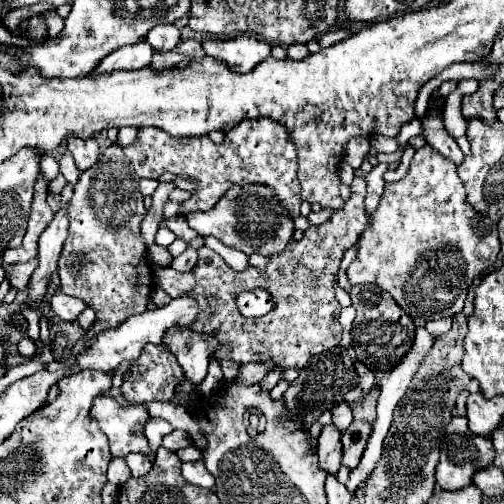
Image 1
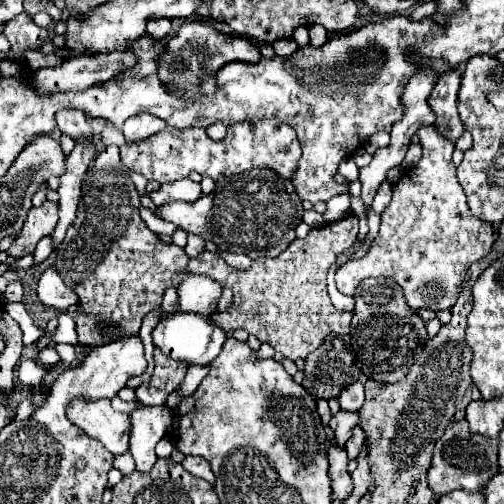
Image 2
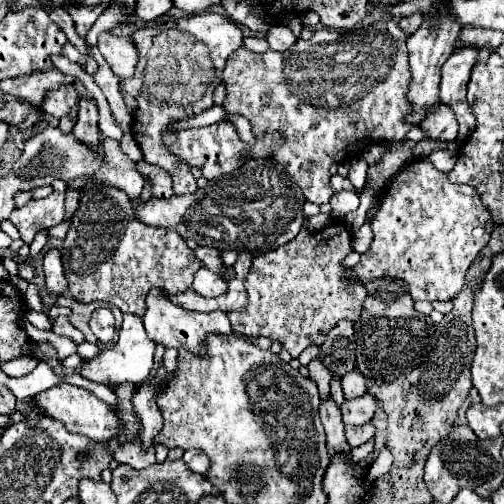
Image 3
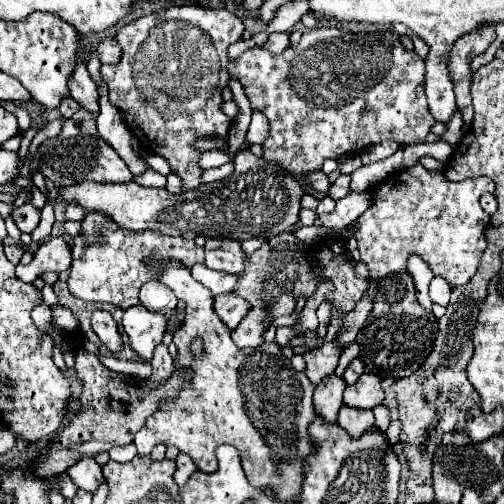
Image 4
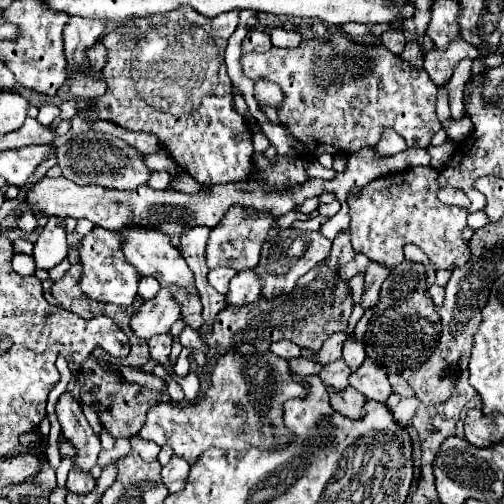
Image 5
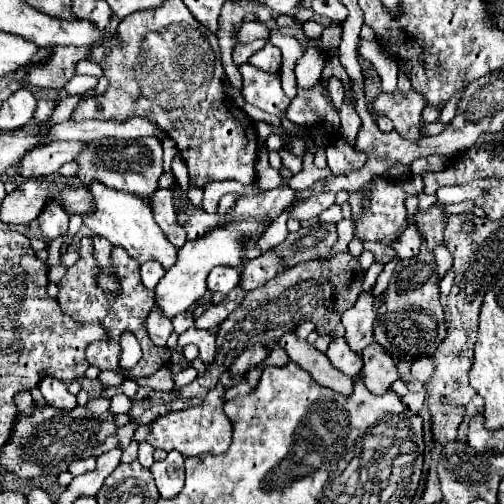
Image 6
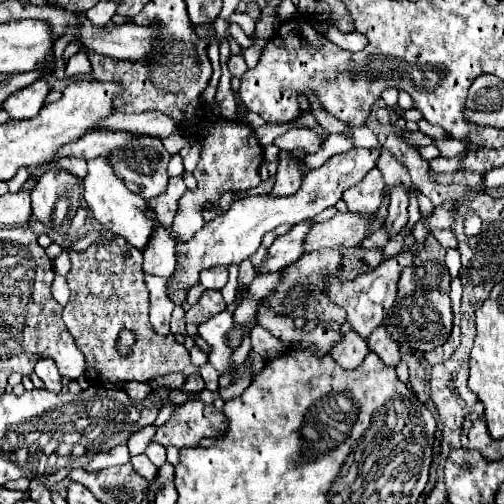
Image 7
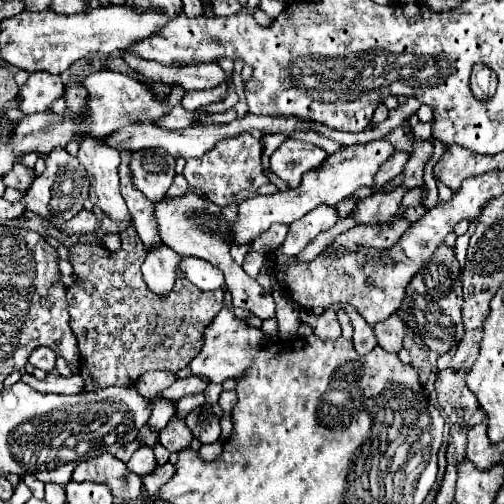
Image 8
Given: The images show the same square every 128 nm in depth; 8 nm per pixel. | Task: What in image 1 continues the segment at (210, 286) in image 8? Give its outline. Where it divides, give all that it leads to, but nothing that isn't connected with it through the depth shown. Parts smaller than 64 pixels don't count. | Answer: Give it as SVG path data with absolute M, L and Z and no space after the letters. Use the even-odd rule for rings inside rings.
M180 296L180 298L172 300L170 304L156 308L152 312L142 312L138 316L130 316L122 326L98 334L98 338L94 342L90 342L88 348L78 356L78 364L76 364L74 372L86 370L86 368L92 368L92 370L96 368L96 370L106 372L106 370L118 368L124 360L138 360L144 344L148 344L148 342L162 344L162 336L170 326L174 326L174 324L190 326L198 314L200 314L200 306L196 304L196 300L192 300L190 296Z

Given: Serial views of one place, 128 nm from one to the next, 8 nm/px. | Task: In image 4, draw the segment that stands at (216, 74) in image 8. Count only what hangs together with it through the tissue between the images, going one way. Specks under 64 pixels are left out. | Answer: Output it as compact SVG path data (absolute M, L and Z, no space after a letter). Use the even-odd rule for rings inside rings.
M274 32L274 34L270 34L262 48L268 50L268 52L282 52L282 50L286 50L288 48L288 32L284 32L284 34L276 34Z

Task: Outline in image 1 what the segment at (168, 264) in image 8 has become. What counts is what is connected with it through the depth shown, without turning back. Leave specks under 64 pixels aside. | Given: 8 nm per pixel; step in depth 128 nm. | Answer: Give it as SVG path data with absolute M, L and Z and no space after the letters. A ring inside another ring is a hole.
M150 416L148 418L148 424L144 428L144 434L146 434L146 440L148 440L148 446L152 448L152 454L156 454L156 450L160 448L160 442L166 434L170 434L174 428L164 420L164 418L154 418ZM140 452L130 454L130 456L125 458L125 460L128 462L130 472L132 472L132 476L134 476L134 478L142 478L142 476L146 476L146 474L152 470L152 460L150 460L148 456L140 454Z

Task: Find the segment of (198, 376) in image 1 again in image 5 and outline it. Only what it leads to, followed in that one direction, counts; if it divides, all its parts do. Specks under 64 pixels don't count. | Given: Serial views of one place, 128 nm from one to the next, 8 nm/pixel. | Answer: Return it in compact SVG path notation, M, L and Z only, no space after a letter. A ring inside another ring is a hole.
M248 268L244 272L238 272L230 280L230 292L226 294L226 302L232 306L242 306L250 304L258 298L260 294L260 276L256 276L256 270ZM142 276L138 280L138 292L140 292L140 296L144 300L154 298L158 294L158 290L160 290L160 284L158 284L158 280L154 276Z

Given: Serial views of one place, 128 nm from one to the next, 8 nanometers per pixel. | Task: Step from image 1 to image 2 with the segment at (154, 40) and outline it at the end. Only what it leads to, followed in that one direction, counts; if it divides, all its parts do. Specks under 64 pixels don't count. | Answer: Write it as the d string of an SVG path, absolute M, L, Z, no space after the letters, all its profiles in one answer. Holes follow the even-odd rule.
M152 18L152 20L148 20L148 24L146 24L146 32L148 32L152 38L160 40L160 38L164 38L164 36L170 32L170 20L168 20L168 18Z

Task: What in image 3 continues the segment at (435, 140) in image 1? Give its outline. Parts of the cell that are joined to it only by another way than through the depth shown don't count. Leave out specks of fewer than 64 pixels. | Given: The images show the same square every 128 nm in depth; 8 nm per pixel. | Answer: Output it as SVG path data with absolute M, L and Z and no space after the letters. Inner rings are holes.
M456 48L448 62L442 66L442 82L440 82L440 102L450 104L460 124L460 138L468 138L474 130L472 106L466 100L468 76L478 62L478 48Z

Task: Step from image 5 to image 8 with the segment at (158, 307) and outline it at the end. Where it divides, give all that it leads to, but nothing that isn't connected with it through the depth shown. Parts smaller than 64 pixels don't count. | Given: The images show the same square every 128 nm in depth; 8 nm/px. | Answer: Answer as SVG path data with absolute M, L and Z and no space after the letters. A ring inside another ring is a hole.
M374 140L368 144L354 144L354 146L340 148L336 154L328 156L320 168L306 172L298 188L290 192L276 192L270 196L254 196L240 202L238 220L232 224L232 240L238 244L252 242L274 222L292 224L320 204L336 206L340 200L352 196L358 188L370 188L374 184L374 176L378 174L380 166L386 160L390 160L392 154L394 154L394 146L388 140Z

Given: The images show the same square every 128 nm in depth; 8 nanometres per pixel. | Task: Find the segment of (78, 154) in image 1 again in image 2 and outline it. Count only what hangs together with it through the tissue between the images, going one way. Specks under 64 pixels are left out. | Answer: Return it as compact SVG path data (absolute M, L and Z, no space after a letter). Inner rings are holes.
M64 108L56 114L56 124L58 128L68 134L72 140L80 140L80 138L92 138L92 130L86 122L84 112L74 110L74 108Z

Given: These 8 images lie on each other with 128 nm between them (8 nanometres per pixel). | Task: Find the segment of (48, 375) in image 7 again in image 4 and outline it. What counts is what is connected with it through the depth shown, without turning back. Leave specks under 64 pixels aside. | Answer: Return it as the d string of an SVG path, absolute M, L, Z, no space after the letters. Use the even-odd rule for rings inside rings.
M94 458L76 460L76 464L72 464L68 468L68 474L78 488L88 490L88 492L94 492L98 488L98 484L104 480L102 466Z

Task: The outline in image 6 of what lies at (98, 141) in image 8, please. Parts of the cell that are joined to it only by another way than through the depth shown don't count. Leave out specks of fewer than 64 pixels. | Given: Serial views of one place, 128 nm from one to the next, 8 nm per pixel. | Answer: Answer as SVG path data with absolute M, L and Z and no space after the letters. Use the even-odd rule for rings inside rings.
M94 180L88 184L88 190L94 198L94 210L84 214L84 224L98 236L104 236L116 246L122 246L132 258L136 258L140 264L148 260L158 260L164 268L170 268L176 262L176 248L168 242L160 226L156 224L150 206L144 198L128 192L120 192L116 188L108 188L106 184L100 184Z

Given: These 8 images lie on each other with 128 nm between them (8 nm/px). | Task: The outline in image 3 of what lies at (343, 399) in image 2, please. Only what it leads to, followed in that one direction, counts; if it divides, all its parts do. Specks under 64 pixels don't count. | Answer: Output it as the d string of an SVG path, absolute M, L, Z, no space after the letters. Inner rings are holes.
M354 368L352 372L348 372L348 376L342 378L342 388L344 388L346 398L362 396L366 392L366 378L362 376L362 372L358 368Z

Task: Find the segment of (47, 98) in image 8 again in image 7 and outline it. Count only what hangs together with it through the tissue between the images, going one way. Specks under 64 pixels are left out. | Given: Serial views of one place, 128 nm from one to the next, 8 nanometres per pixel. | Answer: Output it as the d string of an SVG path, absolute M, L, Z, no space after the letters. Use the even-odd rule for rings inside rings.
M40 78L34 84L26 86L20 92L14 92L12 96L8 96L8 100L4 100L2 108L14 118L14 120L24 120L24 118L34 118L36 112L40 112L40 108L46 102L46 96L50 92L50 84Z

